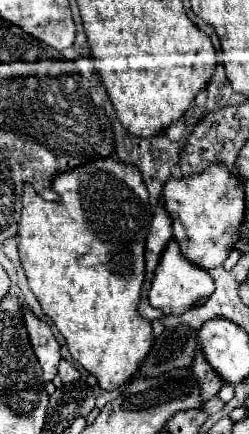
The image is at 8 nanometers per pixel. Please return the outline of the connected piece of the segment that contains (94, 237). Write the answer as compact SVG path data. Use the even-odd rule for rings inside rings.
M115 157L91 159L81 167L57 173L51 179L51 191L59 195L53 203L41 199L29 183L23 187L23 211L17 227L21 265L29 289L41 303L43 313L65 337L71 355L97 377L97 383L103 389L111 391L131 379L153 343L151 323L137 313L145 275L143 251L151 225L149 193L139 169Z

